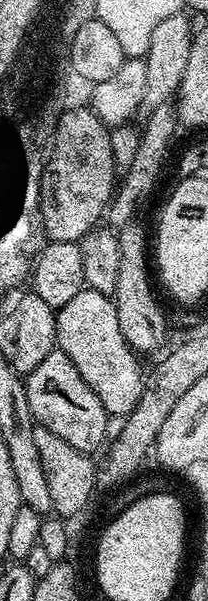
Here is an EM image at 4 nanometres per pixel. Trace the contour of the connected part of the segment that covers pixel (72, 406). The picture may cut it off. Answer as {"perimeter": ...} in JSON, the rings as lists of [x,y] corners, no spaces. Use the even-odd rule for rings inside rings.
{"perimeter":[[[60,351],[50,353],[40,362],[40,367],[36,367],[36,371],[25,374],[24,380],[28,407],[41,428],[52,431],[52,435],[64,439],[68,447],[76,447],[76,451],[81,453],[94,455],[98,448],[103,448],[107,440],[106,408],[104,403],[100,403],[100,399],[96,399],[96,391],[92,391],[92,387],[88,387],[84,379],[80,379],[80,371],[76,371],[68,355]]]}

